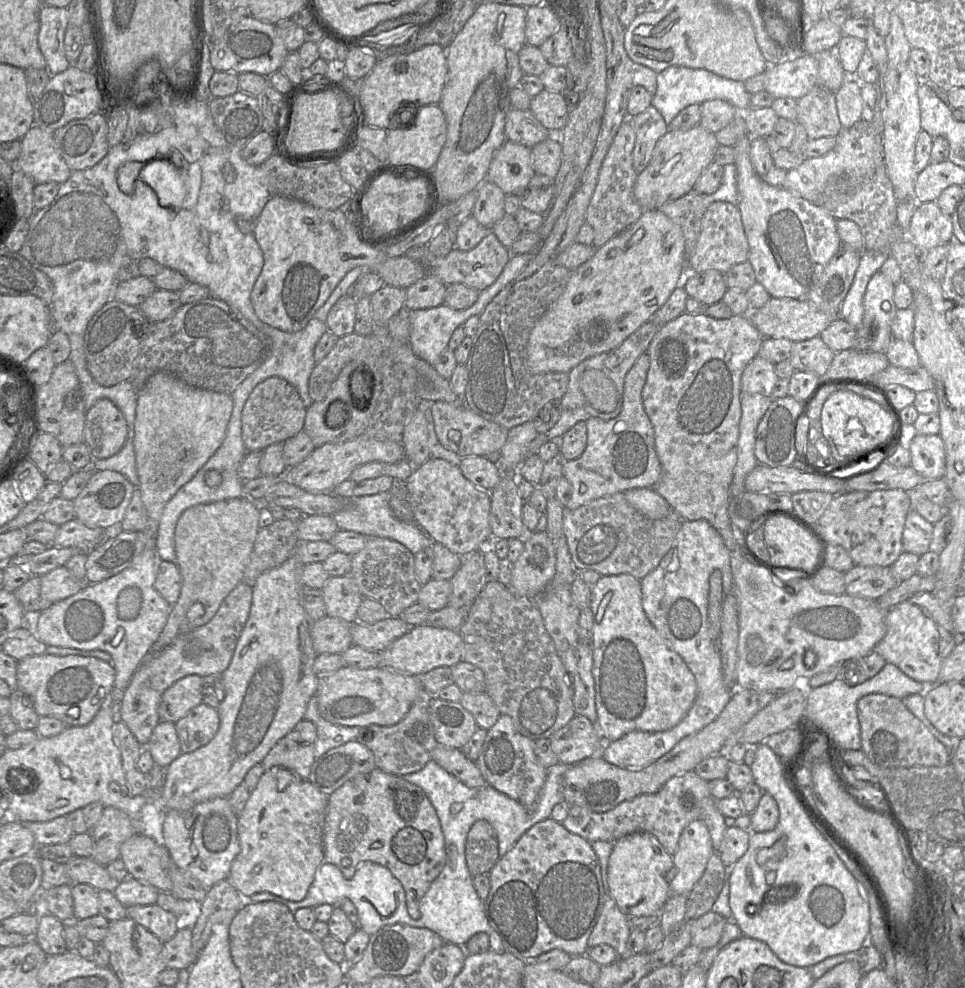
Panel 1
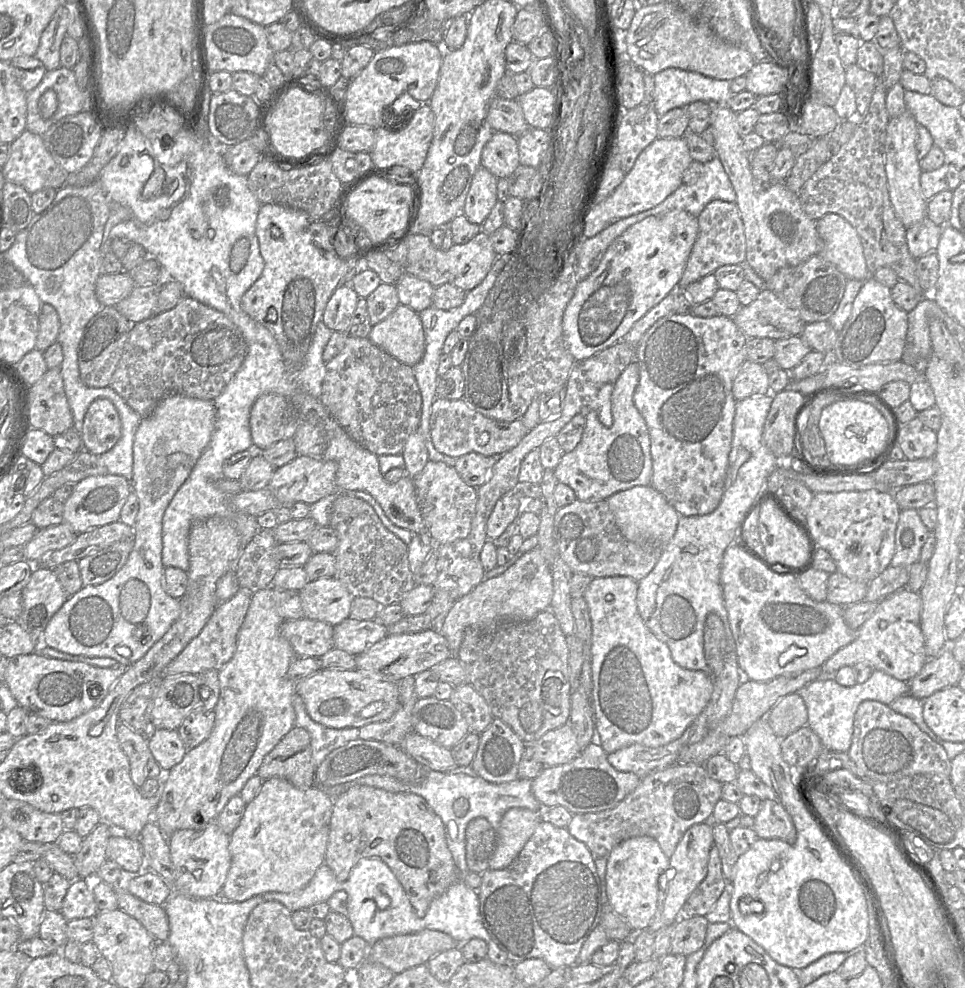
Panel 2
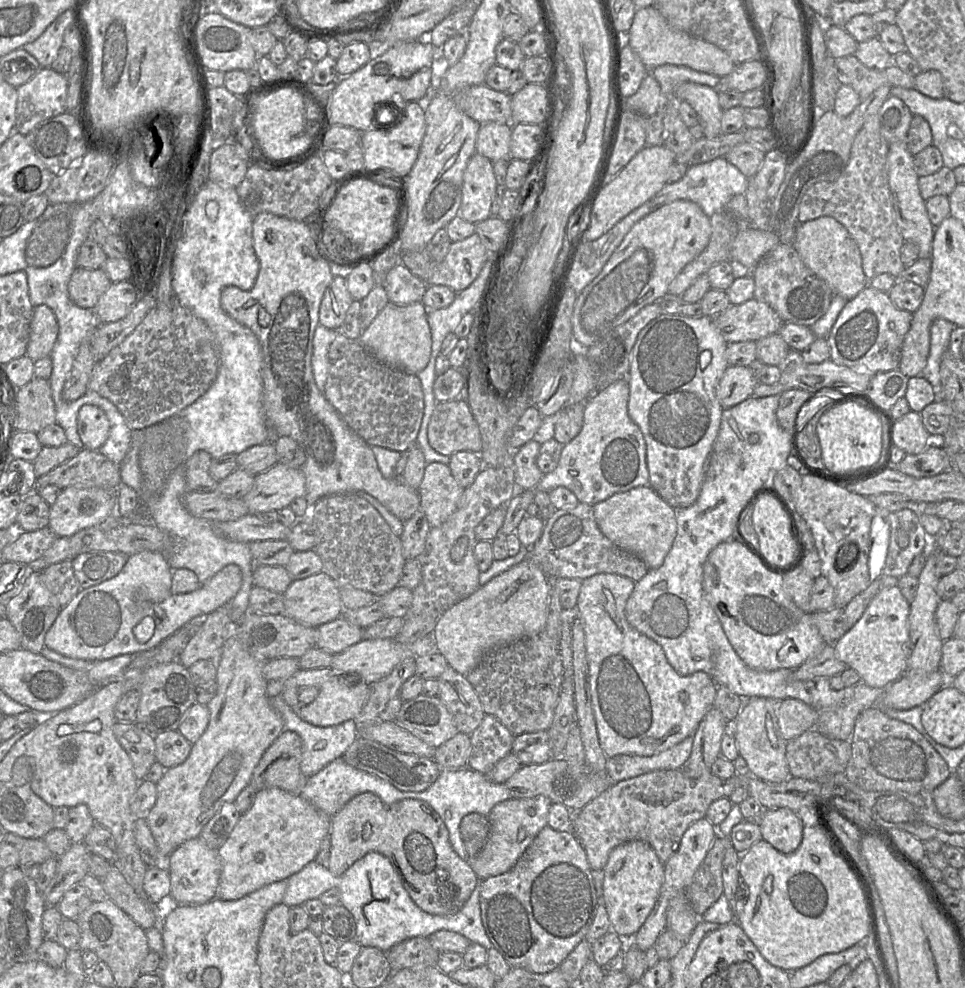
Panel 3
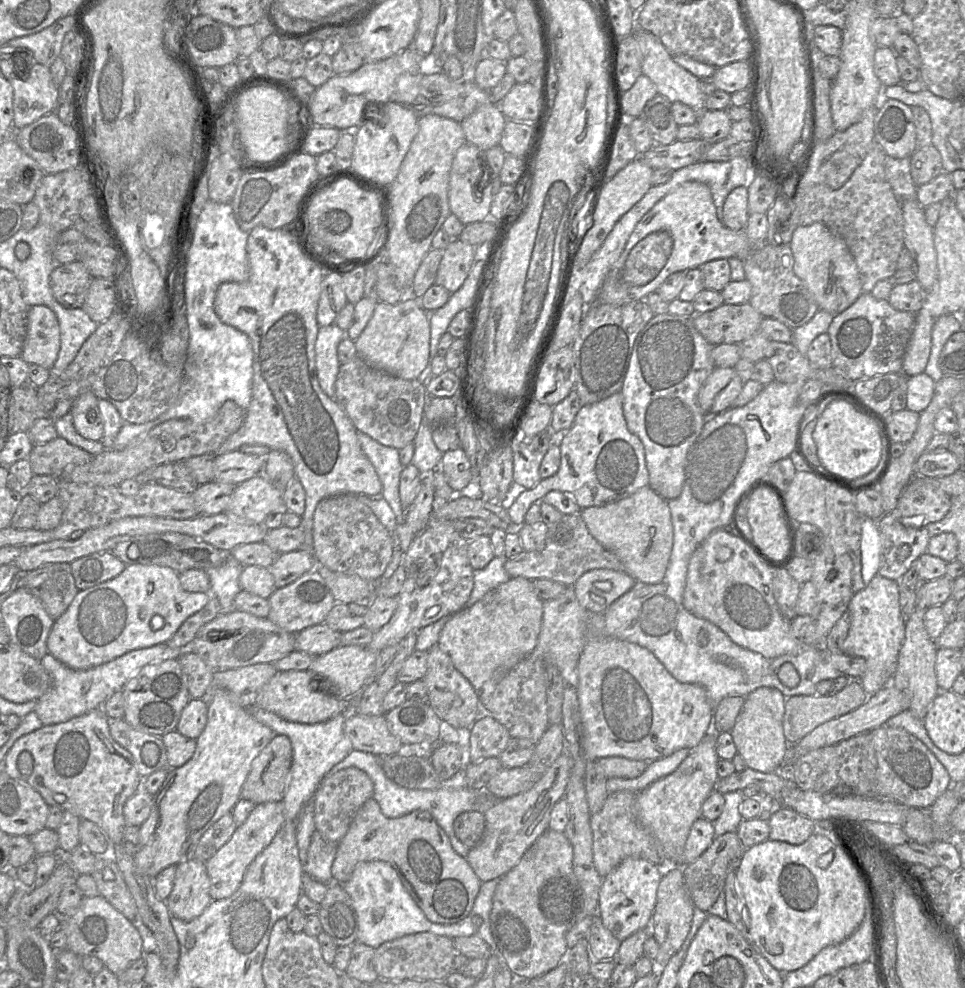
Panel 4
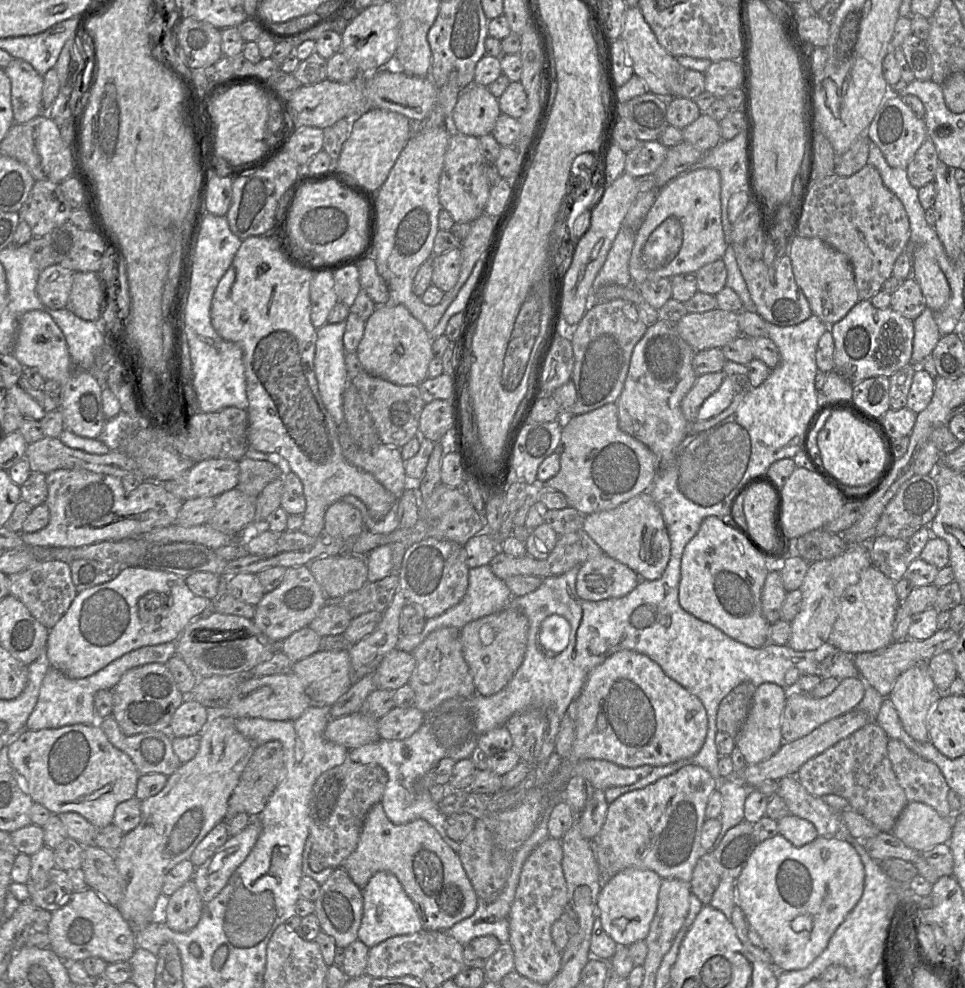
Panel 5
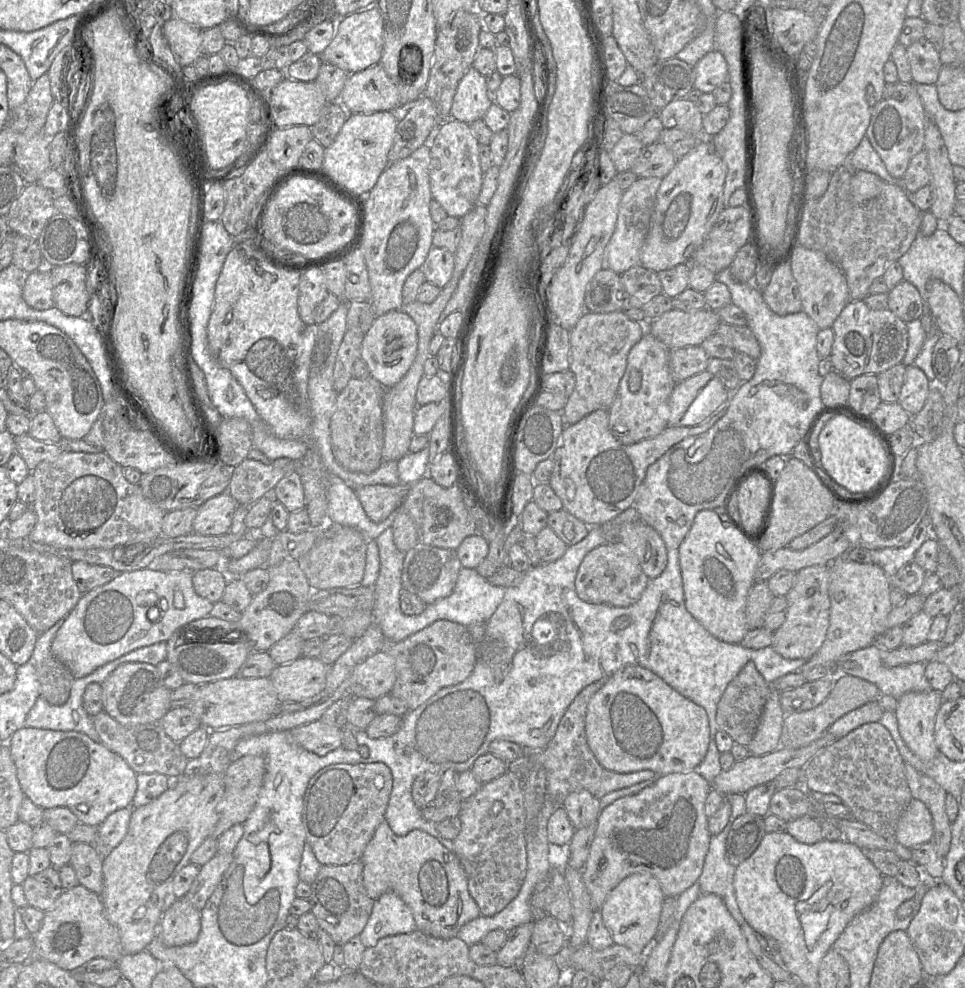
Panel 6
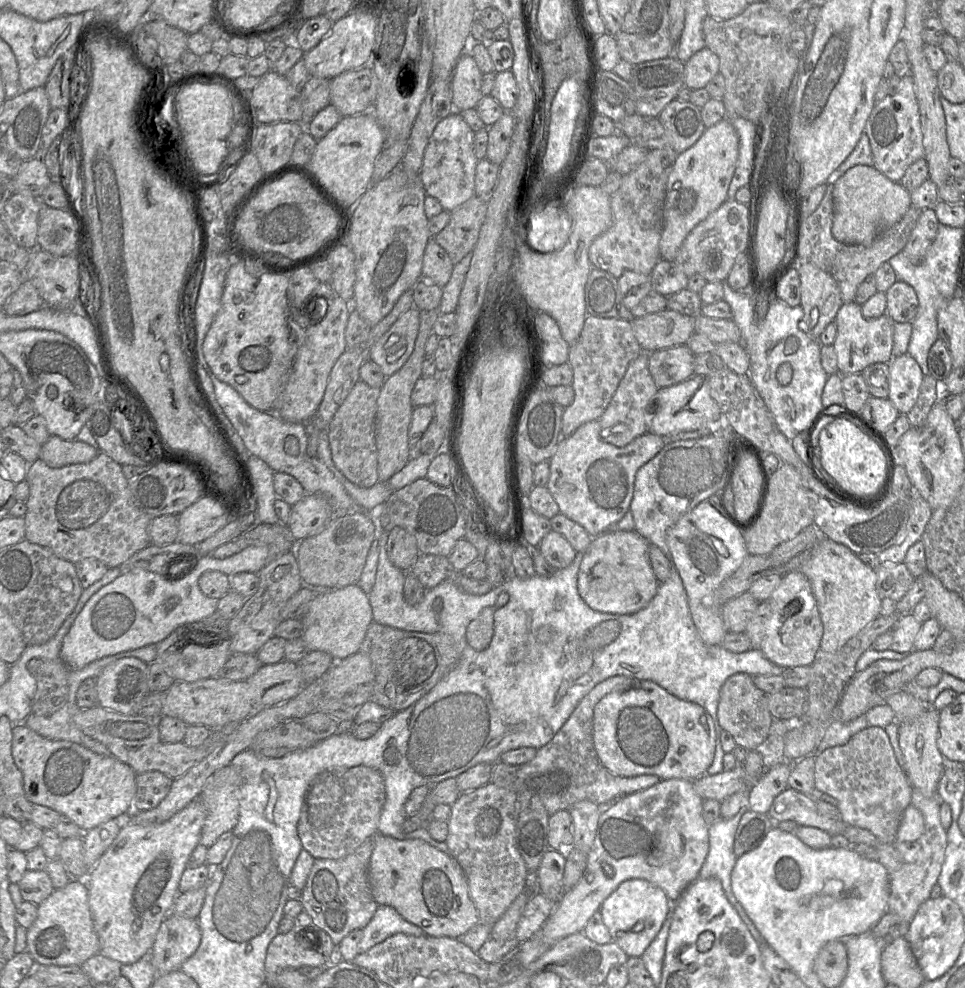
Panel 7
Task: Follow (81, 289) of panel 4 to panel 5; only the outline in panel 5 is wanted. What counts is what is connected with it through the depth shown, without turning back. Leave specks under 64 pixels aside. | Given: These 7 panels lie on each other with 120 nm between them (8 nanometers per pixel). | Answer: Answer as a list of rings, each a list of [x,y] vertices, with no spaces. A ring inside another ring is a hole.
[[[54,264],[39,274],[36,293],[40,301],[53,310],[68,307],[68,300],[74,281],[74,272]]]

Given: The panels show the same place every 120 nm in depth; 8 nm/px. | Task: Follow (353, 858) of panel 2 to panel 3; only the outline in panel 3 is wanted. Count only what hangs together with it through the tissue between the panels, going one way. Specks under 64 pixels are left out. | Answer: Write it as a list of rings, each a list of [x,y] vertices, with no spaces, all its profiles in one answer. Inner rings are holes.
[[[361,793],[331,817],[329,839],[328,869],[333,875],[343,875],[368,853],[378,852],[393,864],[414,903],[431,915],[458,913],[481,881],[453,850],[443,820],[422,800],[404,799],[386,805],[373,793]]]

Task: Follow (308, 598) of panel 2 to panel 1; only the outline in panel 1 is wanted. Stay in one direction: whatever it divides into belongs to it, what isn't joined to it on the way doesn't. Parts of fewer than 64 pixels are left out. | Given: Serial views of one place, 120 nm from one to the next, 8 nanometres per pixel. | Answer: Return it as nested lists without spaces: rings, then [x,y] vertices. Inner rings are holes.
[[[350,576],[329,577],[321,591],[327,616],[350,623],[358,621],[357,610],[364,597]]]

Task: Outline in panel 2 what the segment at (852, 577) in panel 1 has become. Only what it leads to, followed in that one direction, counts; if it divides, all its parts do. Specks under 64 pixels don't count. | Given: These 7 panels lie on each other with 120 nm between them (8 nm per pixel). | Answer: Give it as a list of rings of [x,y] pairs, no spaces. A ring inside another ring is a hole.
[[[839,572],[829,574],[827,600],[840,606],[855,604],[864,600],[869,583],[852,580]]]

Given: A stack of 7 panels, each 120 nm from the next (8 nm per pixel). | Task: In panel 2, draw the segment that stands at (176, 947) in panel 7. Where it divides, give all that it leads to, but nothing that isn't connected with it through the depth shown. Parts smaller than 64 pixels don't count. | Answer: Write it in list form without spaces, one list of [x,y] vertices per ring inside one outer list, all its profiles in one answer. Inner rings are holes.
[[[211,821],[203,829],[176,830],[166,837],[172,862],[177,869],[173,890],[194,898],[221,898],[222,887],[231,866],[230,835],[216,821]]]

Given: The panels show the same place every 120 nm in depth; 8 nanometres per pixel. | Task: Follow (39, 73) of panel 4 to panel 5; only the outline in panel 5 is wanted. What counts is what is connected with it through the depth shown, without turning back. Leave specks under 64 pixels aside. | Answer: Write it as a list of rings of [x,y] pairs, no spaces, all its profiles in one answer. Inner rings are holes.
[[[13,58],[4,72],[11,82],[15,123],[26,123],[42,113],[43,76],[27,61]]]

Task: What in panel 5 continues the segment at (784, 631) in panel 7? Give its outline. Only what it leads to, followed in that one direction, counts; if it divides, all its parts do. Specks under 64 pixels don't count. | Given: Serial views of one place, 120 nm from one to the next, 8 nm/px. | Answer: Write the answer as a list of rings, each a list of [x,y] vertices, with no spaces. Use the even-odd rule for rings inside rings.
[[[869,544],[849,545],[839,556],[809,564],[799,588],[802,593],[801,608],[790,622],[791,634],[787,645],[796,651],[811,651],[827,643],[838,616],[838,605],[844,591],[855,583],[860,572],[869,566]]]

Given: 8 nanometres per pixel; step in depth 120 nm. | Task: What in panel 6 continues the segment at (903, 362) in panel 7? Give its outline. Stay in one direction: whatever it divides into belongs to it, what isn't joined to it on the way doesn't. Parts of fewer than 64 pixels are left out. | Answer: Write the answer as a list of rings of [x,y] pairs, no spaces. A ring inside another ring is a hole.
[[[915,365],[906,366],[904,383],[898,398],[899,405],[911,416],[916,415],[925,405],[932,385],[920,368]]]

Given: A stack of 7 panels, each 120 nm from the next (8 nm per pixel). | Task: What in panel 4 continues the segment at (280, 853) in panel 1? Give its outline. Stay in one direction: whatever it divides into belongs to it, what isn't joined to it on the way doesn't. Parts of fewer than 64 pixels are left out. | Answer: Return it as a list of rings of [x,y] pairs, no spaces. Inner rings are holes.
[[[266,802],[255,805],[247,819],[236,828],[231,838],[205,864],[210,879],[209,893],[212,900],[225,899],[235,893],[248,866],[270,844],[282,824],[281,802]]]

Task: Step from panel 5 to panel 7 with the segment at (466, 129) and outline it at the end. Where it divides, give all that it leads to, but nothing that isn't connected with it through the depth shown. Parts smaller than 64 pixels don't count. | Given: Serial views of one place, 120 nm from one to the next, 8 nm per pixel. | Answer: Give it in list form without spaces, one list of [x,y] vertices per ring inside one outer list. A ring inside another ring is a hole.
[[[464,52],[452,76],[452,103],[455,111],[476,108],[483,94],[481,92],[482,73],[469,52]]]

